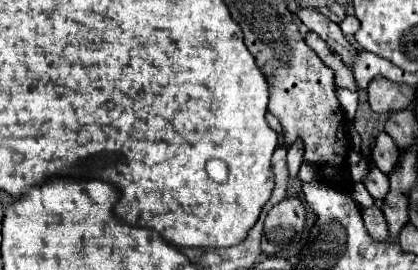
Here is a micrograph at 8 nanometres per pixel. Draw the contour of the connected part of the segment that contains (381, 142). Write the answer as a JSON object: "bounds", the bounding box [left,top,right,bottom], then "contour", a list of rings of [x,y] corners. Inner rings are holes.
{"bounds":[371,131,399,173],"contour":[[[385,131],[377,133],[375,145],[373,145],[373,149],[371,149],[371,157],[373,157],[375,165],[377,165],[383,173],[391,173],[391,169],[395,167],[395,163],[397,163],[397,159],[399,159],[399,149],[395,147],[393,139],[391,139]]]}

